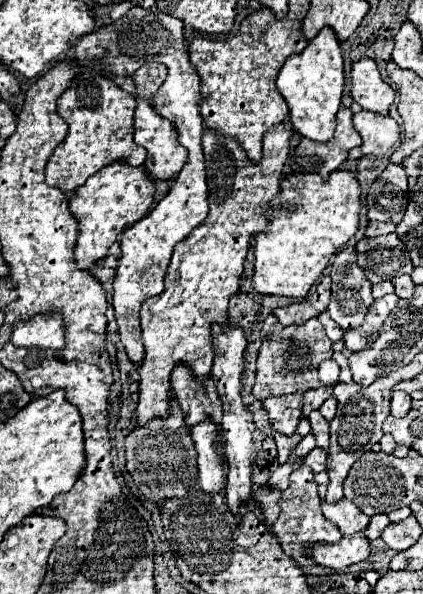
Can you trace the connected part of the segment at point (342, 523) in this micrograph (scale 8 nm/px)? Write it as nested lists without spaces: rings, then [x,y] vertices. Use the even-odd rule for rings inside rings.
[[[340,499],[338,503],[322,501],[322,513],[328,521],[334,521],[342,535],[354,535],[368,527],[368,517],[348,499]]]

